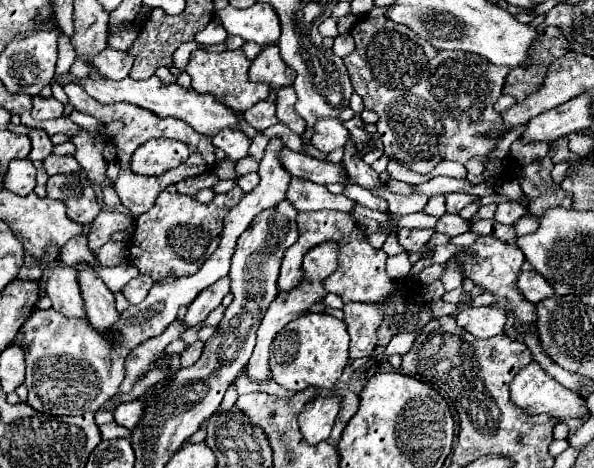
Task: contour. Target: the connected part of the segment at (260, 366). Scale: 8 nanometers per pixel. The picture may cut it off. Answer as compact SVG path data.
M327 240L327 242L321 242L317 244L315 248L311 248L305 258L303 258L303 278L301 282L289 290L289 292L279 292L277 298L271 302L259 330L257 330L257 344L255 344L255 350L253 350L253 356L247 364L247 374L253 378L253 380L267 380L269 378L269 346L273 342L273 338L277 336L277 332L293 318L299 318L303 316L315 302L323 300L323 296L327 296L327 290L323 286L323 282L337 270L337 260L339 260L339 250L341 250L341 244L337 240Z

